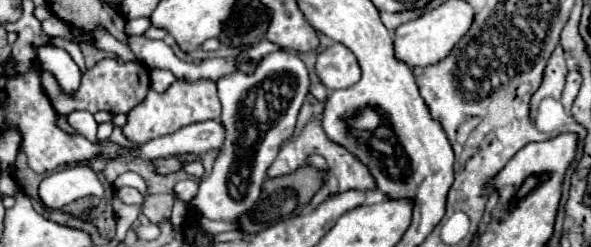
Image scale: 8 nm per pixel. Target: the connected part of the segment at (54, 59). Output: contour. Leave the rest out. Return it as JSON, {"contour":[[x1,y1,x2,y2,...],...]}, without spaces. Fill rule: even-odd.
{"contour":[[42,46,38,50,38,62,44,72,50,72,56,78,56,82,58,82,60,90,64,90,64,94,72,94,72,90,78,90,80,70,64,48]]}

